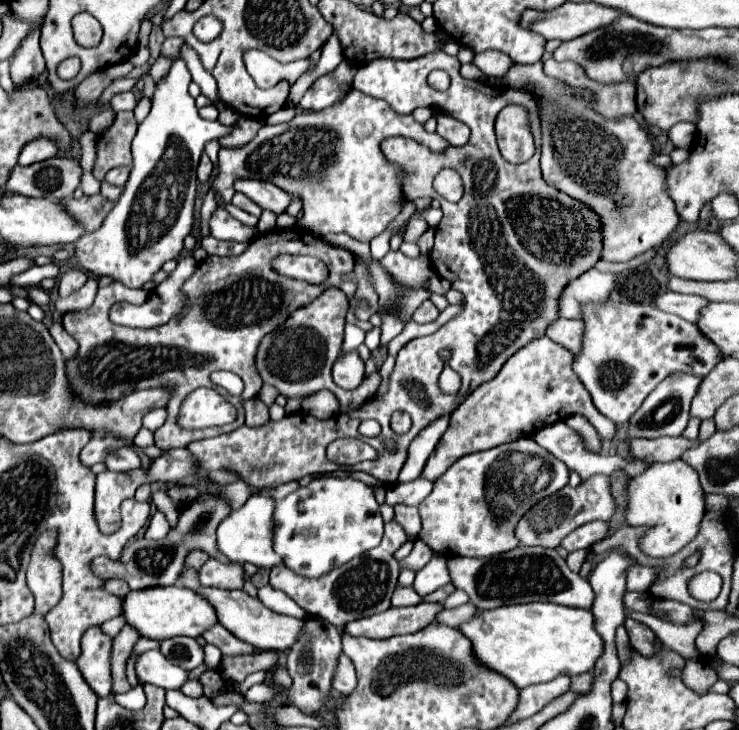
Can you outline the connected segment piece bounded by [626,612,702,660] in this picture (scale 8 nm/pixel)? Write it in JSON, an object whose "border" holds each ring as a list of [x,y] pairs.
{"border":[[[628,612],[626,616],[628,618],[634,618],[634,620],[642,622],[642,624],[648,624],[656,632],[656,636],[660,638],[660,642],[666,648],[678,652],[684,660],[694,660],[694,658],[700,656],[694,640],[696,640],[696,636],[702,630],[702,622],[694,620],[690,624],[680,626],[680,624],[672,624],[672,622],[662,620],[662,618],[656,618],[656,616],[640,616],[636,612]]]}

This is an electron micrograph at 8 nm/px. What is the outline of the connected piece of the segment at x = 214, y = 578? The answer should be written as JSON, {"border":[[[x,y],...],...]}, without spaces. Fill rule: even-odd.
{"border":[[[210,558],[198,572],[200,584],[204,588],[224,588],[224,590],[234,590],[242,588],[242,576],[244,568],[240,564],[222,564],[214,558]]]}

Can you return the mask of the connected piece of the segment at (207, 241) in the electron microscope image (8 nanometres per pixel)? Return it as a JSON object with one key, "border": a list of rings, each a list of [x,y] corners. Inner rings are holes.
{"border":[[[208,236],[208,238],[202,238],[202,240],[200,240],[200,246],[202,246],[210,256],[232,256],[232,254],[244,252],[244,250],[250,246],[250,242],[244,242],[244,244],[238,244],[238,242],[220,242],[220,240]]]}

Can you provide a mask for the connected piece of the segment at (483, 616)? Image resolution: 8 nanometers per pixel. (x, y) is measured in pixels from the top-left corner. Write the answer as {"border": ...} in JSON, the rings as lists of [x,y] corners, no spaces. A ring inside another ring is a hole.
{"border":[[[532,602],[532,604],[516,604],[516,606],[484,610],[478,612],[474,620],[462,624],[460,630],[472,640],[476,658],[482,664],[488,664],[488,668],[508,676],[508,680],[512,680],[518,688],[548,682],[560,674],[576,676],[576,674],[592,672],[596,660],[604,652],[604,640],[594,628],[594,614],[590,610],[560,606],[552,602]]]}

